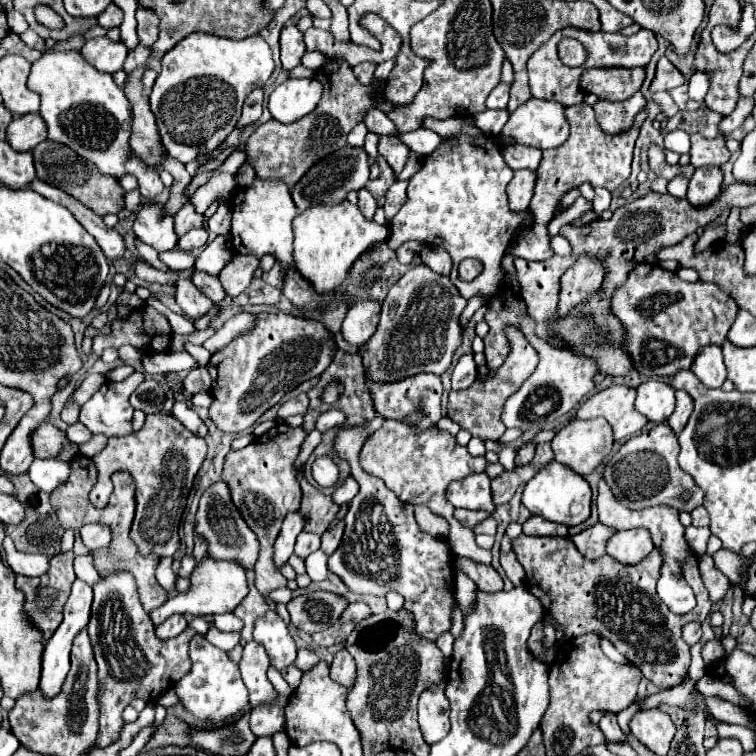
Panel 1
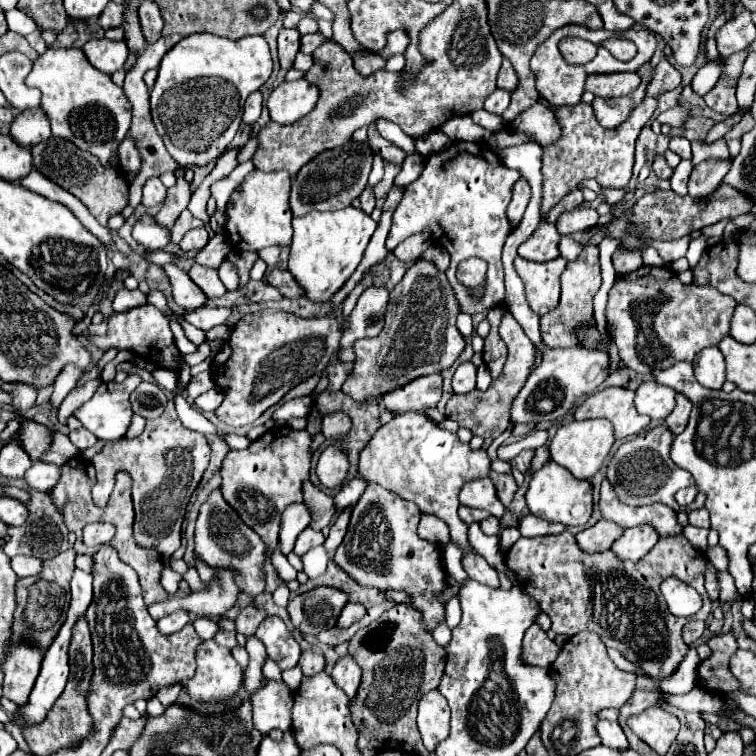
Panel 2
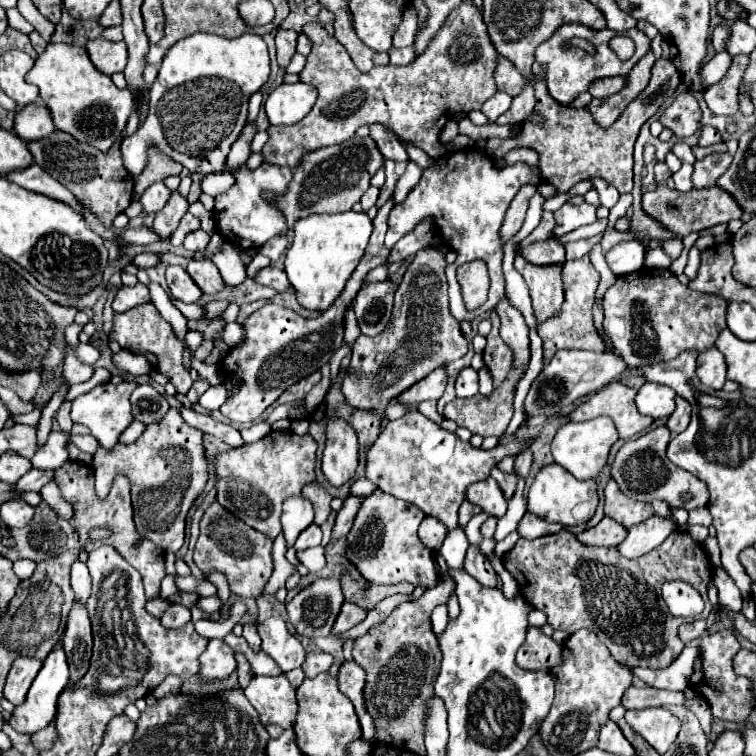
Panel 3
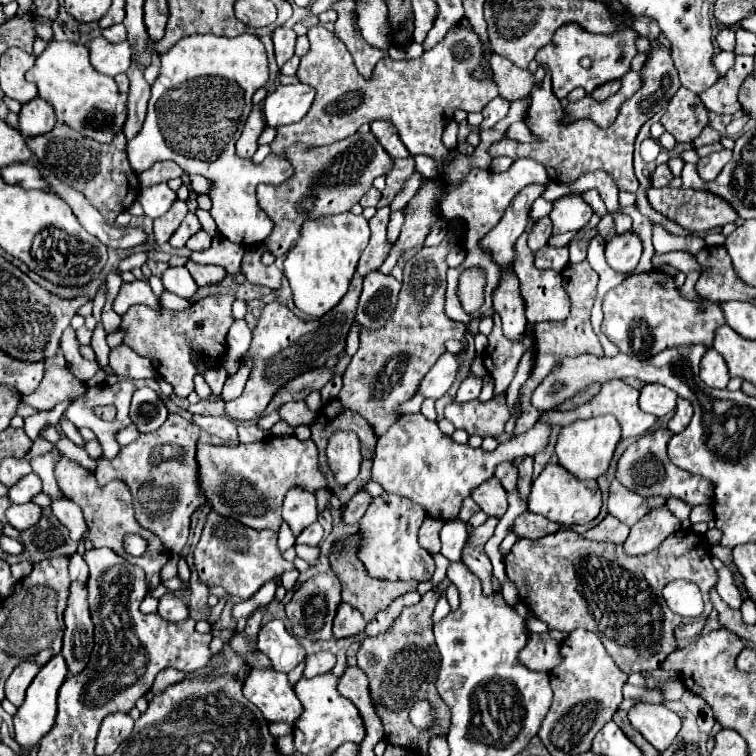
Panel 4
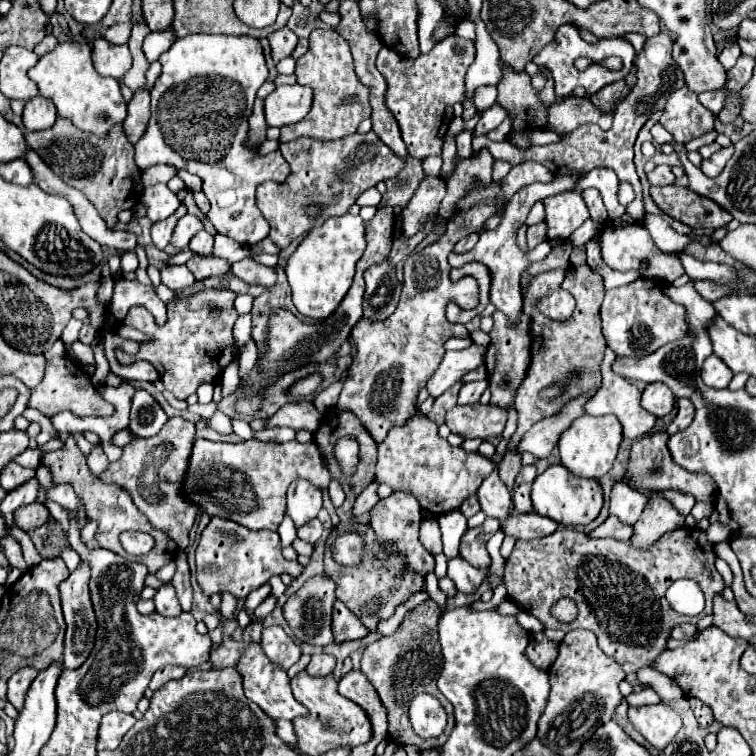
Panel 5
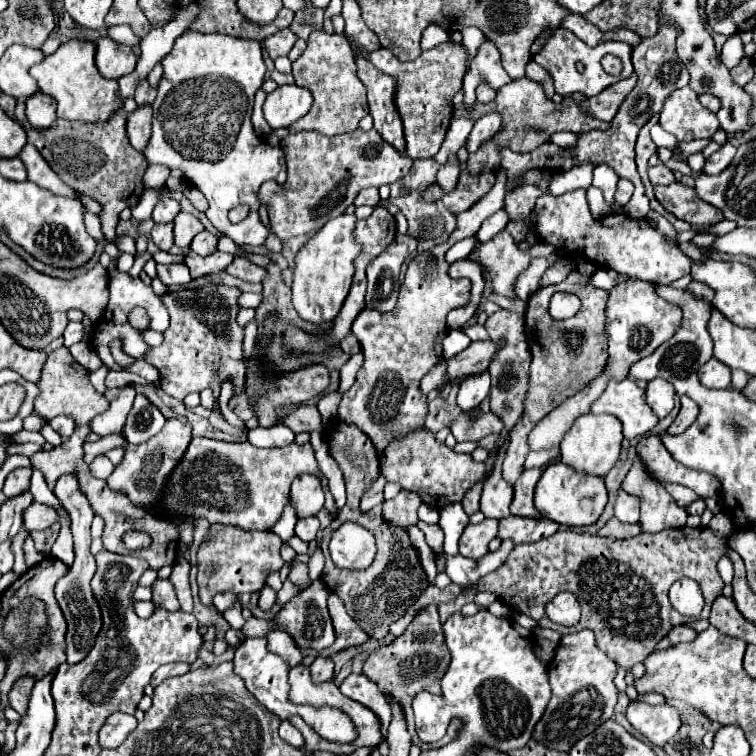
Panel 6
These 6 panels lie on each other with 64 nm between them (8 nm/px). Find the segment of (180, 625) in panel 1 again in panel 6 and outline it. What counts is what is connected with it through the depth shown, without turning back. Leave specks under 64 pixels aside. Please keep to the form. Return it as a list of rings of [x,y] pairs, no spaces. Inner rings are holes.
[[[156,578],[156,582],[152,584],[152,592],[154,592],[154,598],[152,602],[156,606],[162,606],[170,612],[176,612],[180,610],[178,606],[178,598],[176,598],[176,592],[174,592],[174,586],[168,578]]]

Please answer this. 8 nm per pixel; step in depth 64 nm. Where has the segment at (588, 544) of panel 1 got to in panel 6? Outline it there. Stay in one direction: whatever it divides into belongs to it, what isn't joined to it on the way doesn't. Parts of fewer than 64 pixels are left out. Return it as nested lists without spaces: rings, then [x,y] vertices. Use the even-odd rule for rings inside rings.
[[[610,518],[608,524],[598,532],[600,536],[614,536],[614,538],[630,538],[630,536],[638,536],[642,532],[640,524],[624,524],[616,518]]]

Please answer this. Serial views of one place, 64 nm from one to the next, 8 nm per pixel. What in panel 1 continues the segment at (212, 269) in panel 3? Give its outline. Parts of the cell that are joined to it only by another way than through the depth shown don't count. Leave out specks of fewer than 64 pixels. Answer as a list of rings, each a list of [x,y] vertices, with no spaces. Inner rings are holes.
[[[194,270],[192,282],[194,282],[194,286],[196,286],[198,290],[202,290],[214,304],[222,302],[224,296],[226,296],[226,292],[224,292],[224,288],[222,288],[218,276],[212,276],[212,274],[208,274],[208,272]]]

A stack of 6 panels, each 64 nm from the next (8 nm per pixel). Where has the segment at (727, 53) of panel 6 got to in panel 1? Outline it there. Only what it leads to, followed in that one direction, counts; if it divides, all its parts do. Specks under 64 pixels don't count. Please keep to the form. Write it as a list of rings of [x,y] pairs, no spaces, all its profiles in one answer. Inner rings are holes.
[[[694,72],[692,78],[690,78],[690,82],[688,82],[688,94],[690,94],[690,98],[696,100],[696,102],[702,102],[704,96],[706,96],[706,92],[708,92],[708,88],[710,88],[710,76],[704,74],[704,72]]]

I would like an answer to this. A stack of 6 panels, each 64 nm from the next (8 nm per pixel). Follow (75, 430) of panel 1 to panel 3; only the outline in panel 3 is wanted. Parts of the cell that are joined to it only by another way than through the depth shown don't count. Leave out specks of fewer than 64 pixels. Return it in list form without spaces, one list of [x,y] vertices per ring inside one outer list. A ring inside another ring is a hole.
[[[70,436],[70,438],[80,450],[84,450],[88,454],[94,454],[98,450],[98,442],[92,436]]]

